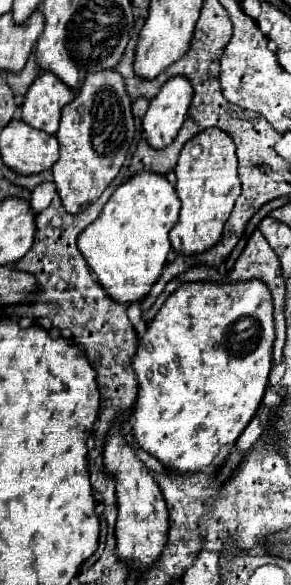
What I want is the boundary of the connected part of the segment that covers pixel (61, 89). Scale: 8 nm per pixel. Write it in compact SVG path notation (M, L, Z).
M42 72L24 98L22 120L46 134L56 134L60 126L60 108L64 108L72 96L74 92L64 82L56 80L50 72Z

